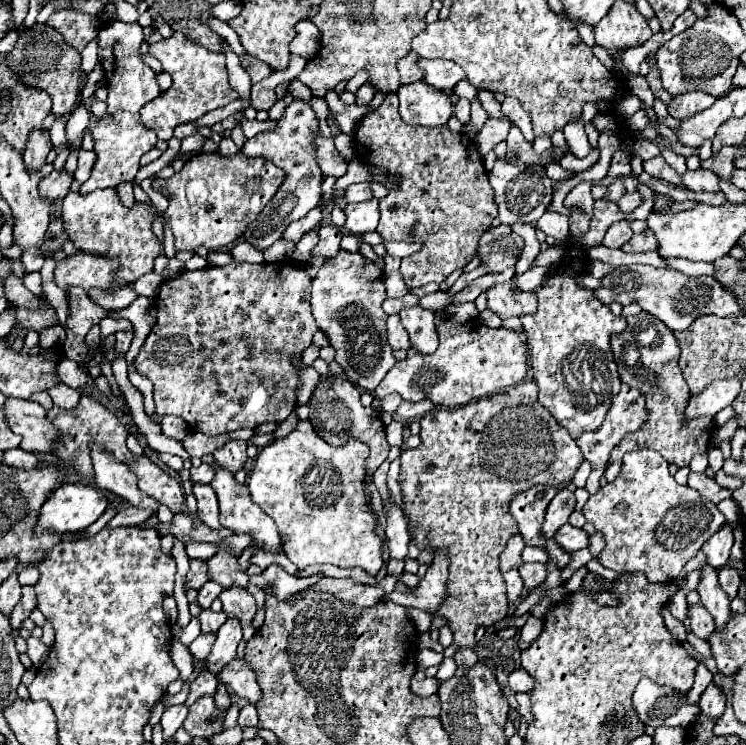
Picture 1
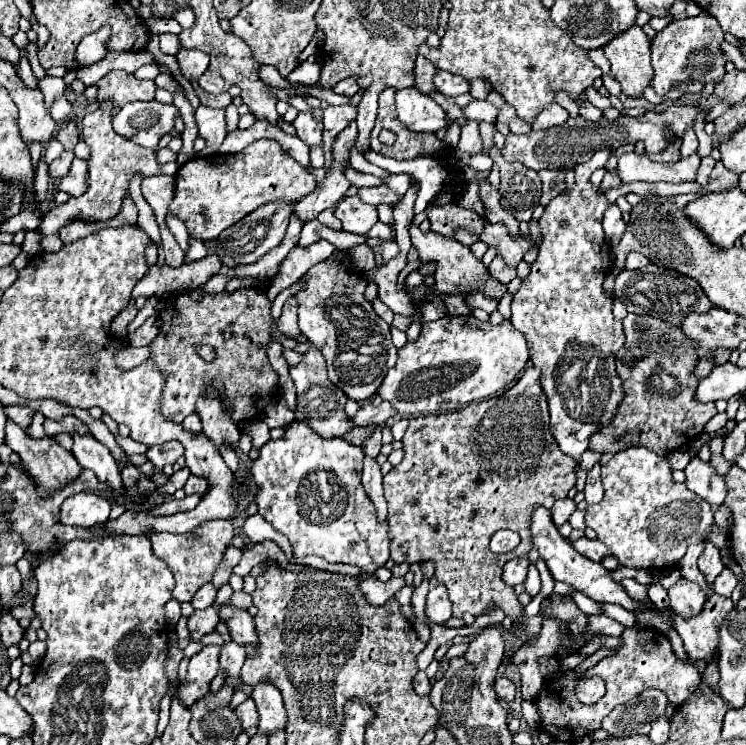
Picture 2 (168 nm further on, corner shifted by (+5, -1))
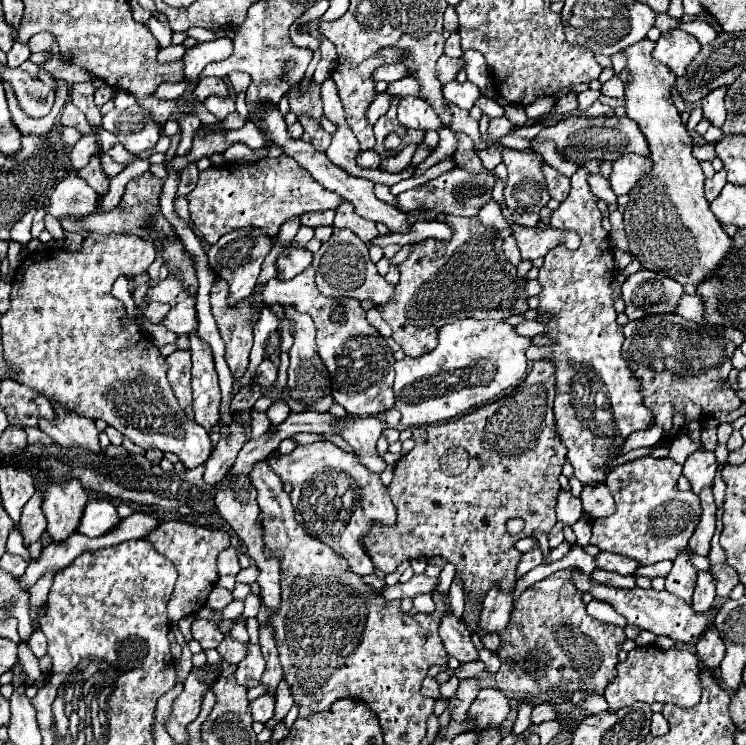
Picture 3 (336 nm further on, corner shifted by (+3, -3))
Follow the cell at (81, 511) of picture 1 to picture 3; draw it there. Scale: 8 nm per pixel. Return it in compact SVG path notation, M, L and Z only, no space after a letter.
M93 500L87 502L83 516L79 520L77 532L85 534L85 536L101 536L107 530L111 530L115 524L119 522L117 510L109 500Z

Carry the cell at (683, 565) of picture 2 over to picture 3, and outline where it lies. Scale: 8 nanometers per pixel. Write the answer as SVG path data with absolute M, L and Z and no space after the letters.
M705 488L701 494L701 504L703 504L703 514L701 514L701 522L697 526L697 530L693 532L691 540L689 540L689 548L693 554L699 554L699 556L707 556L709 554L709 542L713 538L713 532L715 532L715 512L717 512L717 506L713 502L713 494L711 494L711 488Z

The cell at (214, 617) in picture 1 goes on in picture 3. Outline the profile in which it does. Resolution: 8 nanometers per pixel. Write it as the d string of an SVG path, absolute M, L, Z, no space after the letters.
M197 618L193 622L191 630L193 630L193 638L203 646L203 650L217 648L221 644L221 640L223 640L223 634L219 632L217 624L211 622L211 620L199 620Z

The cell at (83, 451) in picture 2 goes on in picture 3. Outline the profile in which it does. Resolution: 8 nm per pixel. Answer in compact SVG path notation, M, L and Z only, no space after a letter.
M63 408L55 410L57 414L57 422L55 426L51 426L51 422L41 420L39 428L49 434L57 444L65 446L65 448L83 448L89 452L99 452L99 432L93 424L91 418L67 412Z

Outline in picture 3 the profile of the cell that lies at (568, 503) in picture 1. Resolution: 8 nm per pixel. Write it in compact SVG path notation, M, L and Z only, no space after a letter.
M559 492L557 496L557 520L573 526L581 518L581 500L575 498L571 492Z

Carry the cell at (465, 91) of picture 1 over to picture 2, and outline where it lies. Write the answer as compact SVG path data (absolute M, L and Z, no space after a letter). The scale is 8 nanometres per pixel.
M473 100L469 106L463 108L465 114L469 114L469 120L485 120L489 124L495 124L499 108L495 108L491 102L487 100Z

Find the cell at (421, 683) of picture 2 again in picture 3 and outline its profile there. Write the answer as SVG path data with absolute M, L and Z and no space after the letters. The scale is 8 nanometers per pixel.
M425 678L423 680L423 686L421 686L421 694L423 696L427 696L427 698L441 698L441 694L439 694L439 684L435 682L435 678Z

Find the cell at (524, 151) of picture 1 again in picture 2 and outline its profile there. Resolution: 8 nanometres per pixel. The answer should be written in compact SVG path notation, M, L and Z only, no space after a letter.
M669 106L665 112L657 114L657 112L645 112L637 118L629 118L629 116L619 116L617 120L609 122L607 118L601 118L599 122L589 122L581 116L577 118L567 118L565 124L559 126L551 126L547 130L531 130L529 134L517 136L517 134L507 134L505 138L505 146L503 146L503 158L507 162L523 162L525 166L533 168L533 170L571 170L577 164L587 162L595 150L617 150L619 146L625 144L637 144L643 142L645 144L645 154L657 154L661 152L669 142L667 142L667 134L675 134L675 136L683 136L683 132L687 128L693 128L693 120L697 116L697 108L691 106Z

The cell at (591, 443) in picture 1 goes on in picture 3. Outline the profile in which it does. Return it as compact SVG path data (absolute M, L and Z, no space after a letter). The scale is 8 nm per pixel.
M595 484L595 488L583 488L581 492L583 510L589 518L603 518L615 512L615 502L605 484Z

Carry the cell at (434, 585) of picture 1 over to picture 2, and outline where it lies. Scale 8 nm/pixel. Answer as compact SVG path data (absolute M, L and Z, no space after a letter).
M435 578L429 580L429 596L427 596L425 614L429 620L437 624L445 624L451 618L451 602L447 598L447 590Z

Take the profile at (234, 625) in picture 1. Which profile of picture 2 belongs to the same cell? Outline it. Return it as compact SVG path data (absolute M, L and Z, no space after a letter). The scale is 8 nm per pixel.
M207 646L191 658L187 676L177 688L177 698L185 708L193 706L199 698L203 698L209 692L209 684L219 672L219 662L217 662L219 650L221 646Z

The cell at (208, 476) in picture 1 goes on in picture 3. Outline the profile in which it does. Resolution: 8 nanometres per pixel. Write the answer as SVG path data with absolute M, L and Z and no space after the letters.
M27 427L25 428L25 432L29 444L42 443L46 446L55 445L53 440L38 428Z

